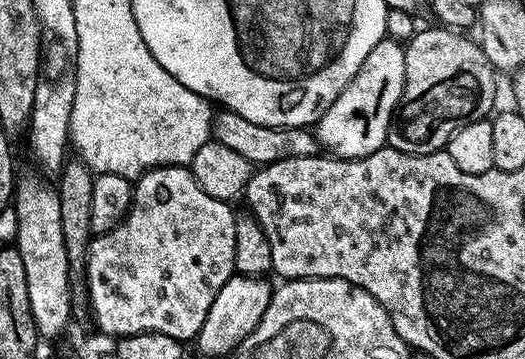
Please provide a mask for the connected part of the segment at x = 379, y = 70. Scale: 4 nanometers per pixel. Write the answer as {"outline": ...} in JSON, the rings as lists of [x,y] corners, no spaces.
{"outline":[[[383,38],[364,58],[364,66],[348,82],[348,86],[328,106],[328,110],[318,119],[316,135],[319,145],[329,155],[339,160],[355,160],[364,158],[386,144],[386,135],[398,99],[404,90],[404,74],[406,73],[406,49],[399,41]]]}

